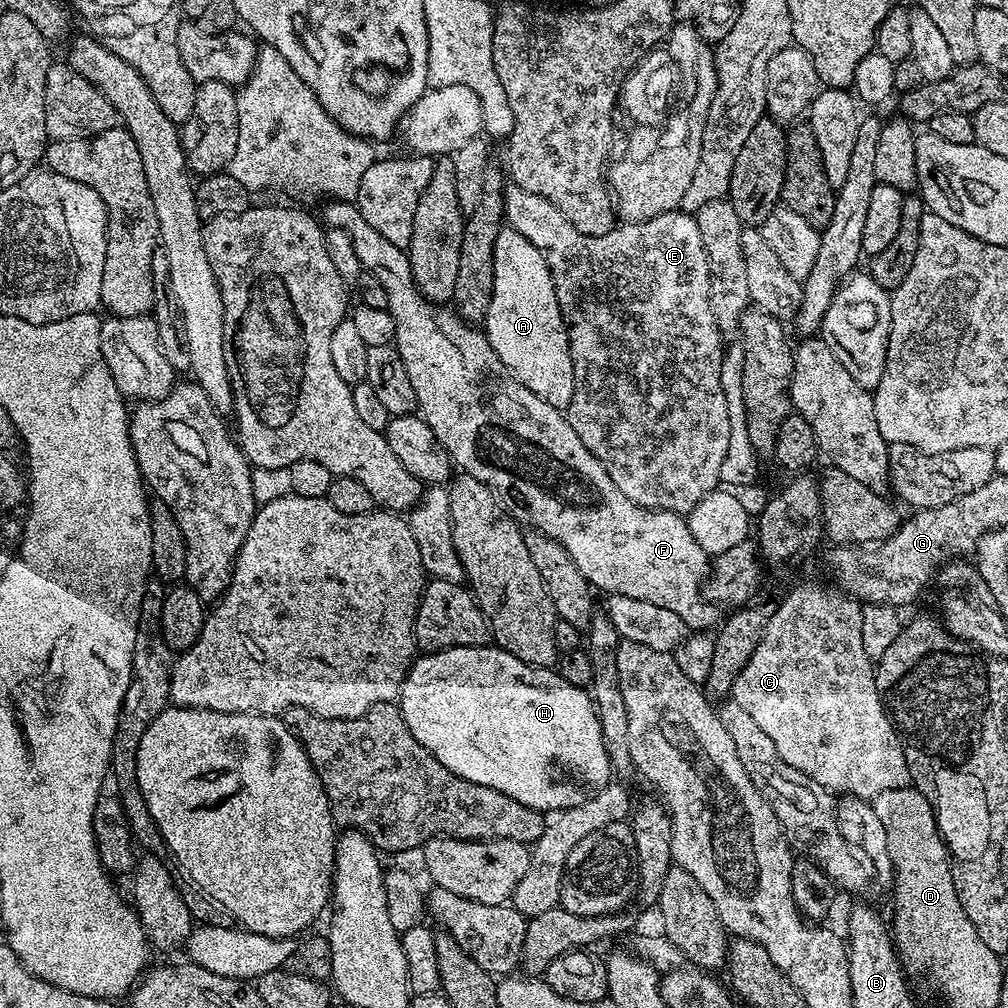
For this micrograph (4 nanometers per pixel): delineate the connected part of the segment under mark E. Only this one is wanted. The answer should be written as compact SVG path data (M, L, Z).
M512 186L504 194L504 220L507 227L514 229L526 242L530 242L546 258L546 266L552 275L554 290L558 298L560 312L564 315L564 322L568 326L568 341L570 354L574 366L574 396L566 415L574 434L594 454L601 466L610 476L610 482L622 490L622 494L642 508L649 508L651 512L678 512L687 514L706 498L706 494L717 491L721 483L719 471L722 458L726 455L729 445L730 416L726 412L726 399L722 392L719 374L722 369L723 356L726 349L718 322L714 318L714 310L710 310L710 294L712 293L712 277L708 271L708 255L706 246L702 246L700 223L695 215L683 210L663 212L649 220L624 222L614 226L601 236L587 236L572 228L570 221L564 217L562 210L549 200L526 190Z

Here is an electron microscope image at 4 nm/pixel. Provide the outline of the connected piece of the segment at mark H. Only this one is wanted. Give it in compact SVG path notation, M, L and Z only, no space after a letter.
M495 646L444 648L440 652L424 654L413 659L411 668L404 675L404 684L400 688L398 697L398 707L410 734L414 734L414 738L419 744L437 762L446 766L446 770L450 770L456 776L474 782L478 786L490 786L494 790L514 798L514 802L522 802L522 806L532 808L536 812L555 814L586 802L588 797L602 791L610 783L611 776L608 775L613 775L614 772L611 762L608 761L606 746L602 742L602 728L596 717L596 708L592 705L591 695L584 688L566 682L560 676L559 671L553 670L551 667L535 668L533 664L522 662L518 658L514 658L514 654Z

